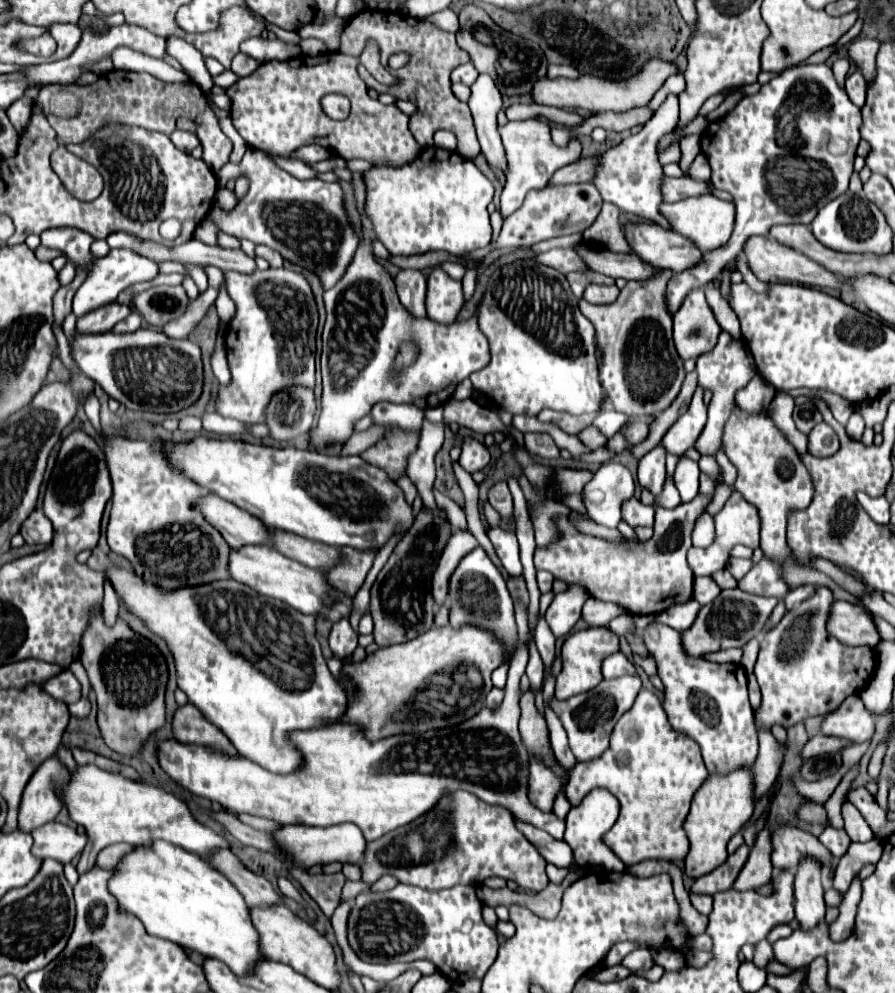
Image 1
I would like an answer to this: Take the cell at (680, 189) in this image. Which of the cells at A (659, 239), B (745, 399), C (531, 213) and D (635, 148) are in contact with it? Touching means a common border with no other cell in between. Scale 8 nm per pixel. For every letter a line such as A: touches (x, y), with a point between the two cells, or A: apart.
A: apart
B: apart
C: apart
D: touches (659, 188)

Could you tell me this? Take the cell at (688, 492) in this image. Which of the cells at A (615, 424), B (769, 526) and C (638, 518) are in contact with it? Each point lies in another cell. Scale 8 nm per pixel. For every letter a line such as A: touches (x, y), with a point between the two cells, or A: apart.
A: apart
B: apart
C: apart

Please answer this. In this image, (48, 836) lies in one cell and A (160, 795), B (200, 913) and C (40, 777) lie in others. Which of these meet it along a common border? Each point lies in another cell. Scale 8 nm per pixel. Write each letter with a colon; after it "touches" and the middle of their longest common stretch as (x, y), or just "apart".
A: touches (85, 844)
B: apart
C: touches (42, 825)

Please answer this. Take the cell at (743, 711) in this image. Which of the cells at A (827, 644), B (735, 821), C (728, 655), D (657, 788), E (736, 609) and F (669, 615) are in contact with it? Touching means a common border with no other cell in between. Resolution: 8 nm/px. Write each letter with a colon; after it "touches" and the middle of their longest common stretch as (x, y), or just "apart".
A: touches (753, 721)
B: touches (729, 772)
C: touches (719, 662)
D: touches (686, 734)
E: touches (685, 648)
F: touches (668, 626)

